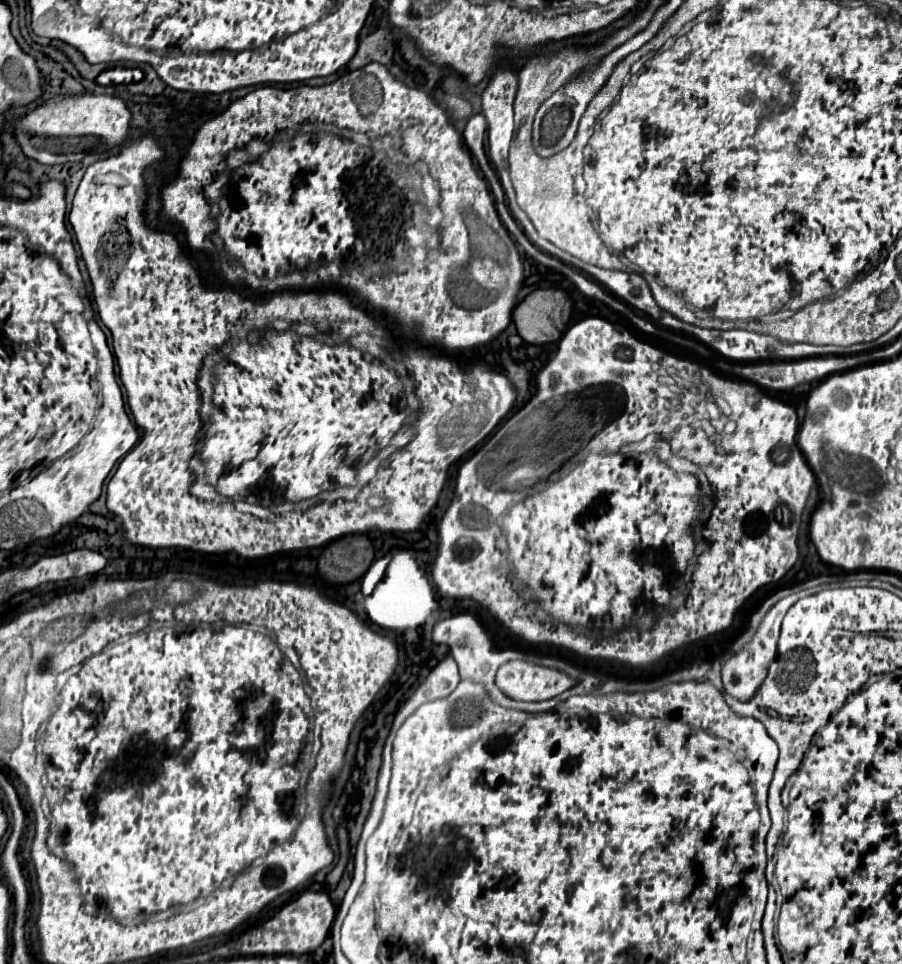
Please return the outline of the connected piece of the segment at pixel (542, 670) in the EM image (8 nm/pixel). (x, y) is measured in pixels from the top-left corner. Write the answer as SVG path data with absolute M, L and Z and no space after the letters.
M509 661L497 671L497 687L517 701L545 701L561 695L575 683L561 671L529 661Z

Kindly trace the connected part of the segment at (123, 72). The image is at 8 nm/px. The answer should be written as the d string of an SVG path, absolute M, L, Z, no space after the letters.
M107 69L97 77L99 85L111 85L111 83L137 83L143 79L143 71L141 69Z

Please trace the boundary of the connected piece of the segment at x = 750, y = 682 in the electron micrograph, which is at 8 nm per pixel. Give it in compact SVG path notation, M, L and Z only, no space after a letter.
M805 589L805 591L799 591L799 593L793 593L785 599L781 599L763 619L761 627L757 629L757 635L753 637L753 641L741 651L737 653L733 659L729 659L723 667L723 685L725 685L725 691L735 697L735 699L741 699L741 701L749 701L753 699L753 695L759 691L761 683L765 681L765 671L769 669L769 663L775 659L777 655L777 639L779 639L779 631L781 631L781 623L783 623L783 617L785 613L789 611L789 607L793 603L797 603L801 597L809 595L811 589Z

